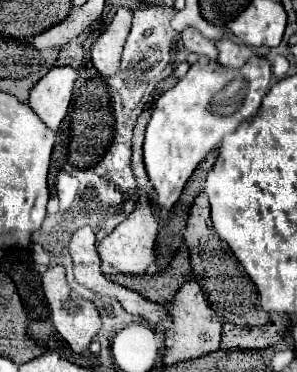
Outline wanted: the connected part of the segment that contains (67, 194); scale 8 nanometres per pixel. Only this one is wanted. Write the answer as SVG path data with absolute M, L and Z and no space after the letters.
M59 173L57 177L57 197L59 197L59 211L67 211L69 205L73 203L75 195L79 191L77 179L73 179L69 173Z

